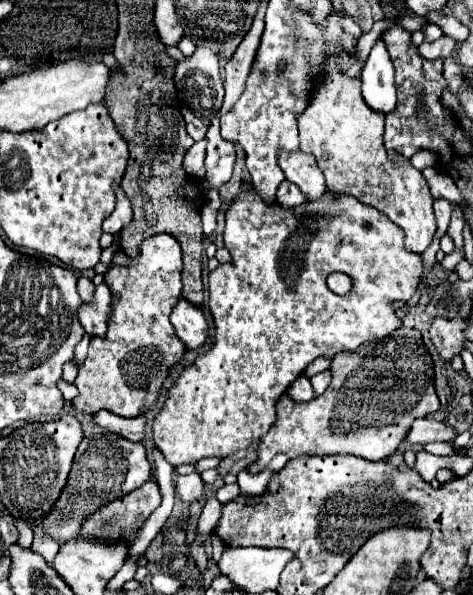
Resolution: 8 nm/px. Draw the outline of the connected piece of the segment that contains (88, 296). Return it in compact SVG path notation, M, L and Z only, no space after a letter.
M81 277L81 279L77 281L77 289L79 289L79 295L81 295L81 299L83 299L83 301L91 301L91 299L93 299L95 285L93 285L93 281L91 281L91 279Z

